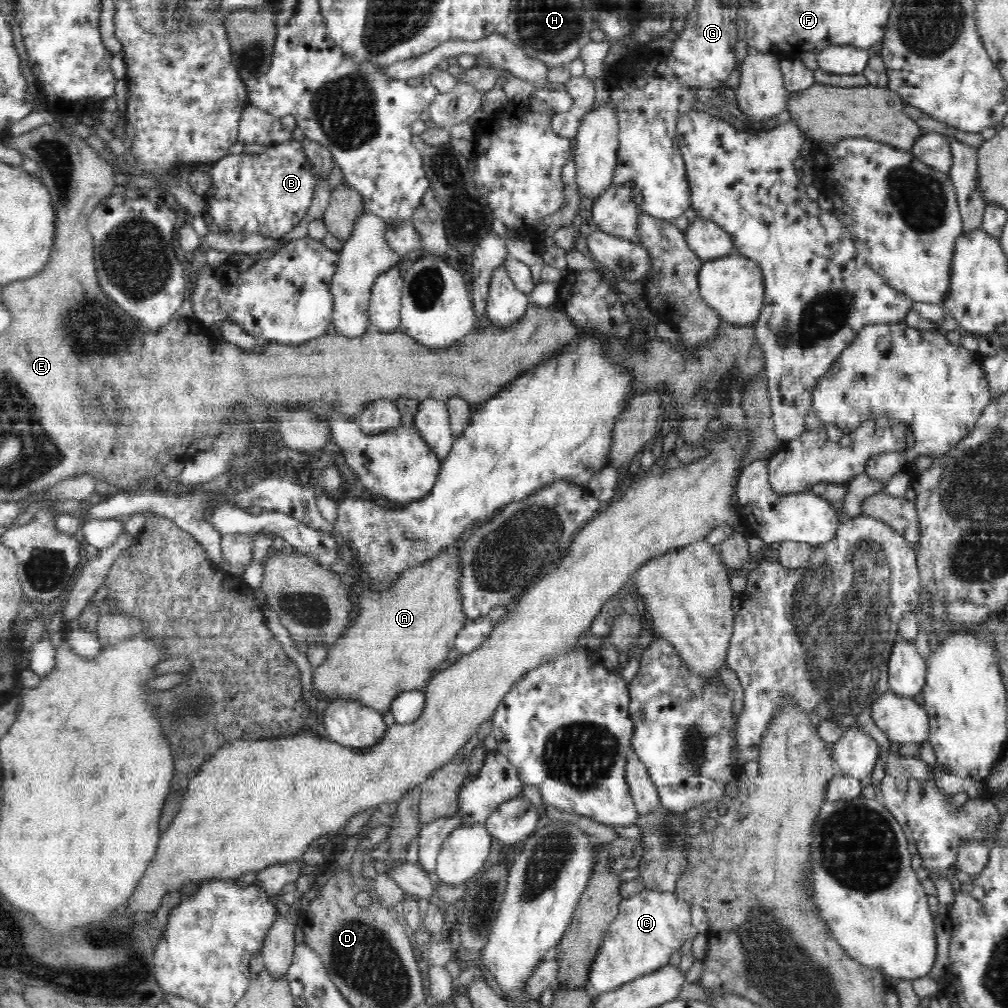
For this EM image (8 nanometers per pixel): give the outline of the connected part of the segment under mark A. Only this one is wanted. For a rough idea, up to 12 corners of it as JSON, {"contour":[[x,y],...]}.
{"contour":[[456,547],[361,591],[314,690],[384,715],[469,622]]}

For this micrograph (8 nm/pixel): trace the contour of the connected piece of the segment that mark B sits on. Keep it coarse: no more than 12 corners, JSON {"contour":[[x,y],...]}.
{"contour":[[301,142],[208,173],[220,231],[285,237],[317,184]]}

